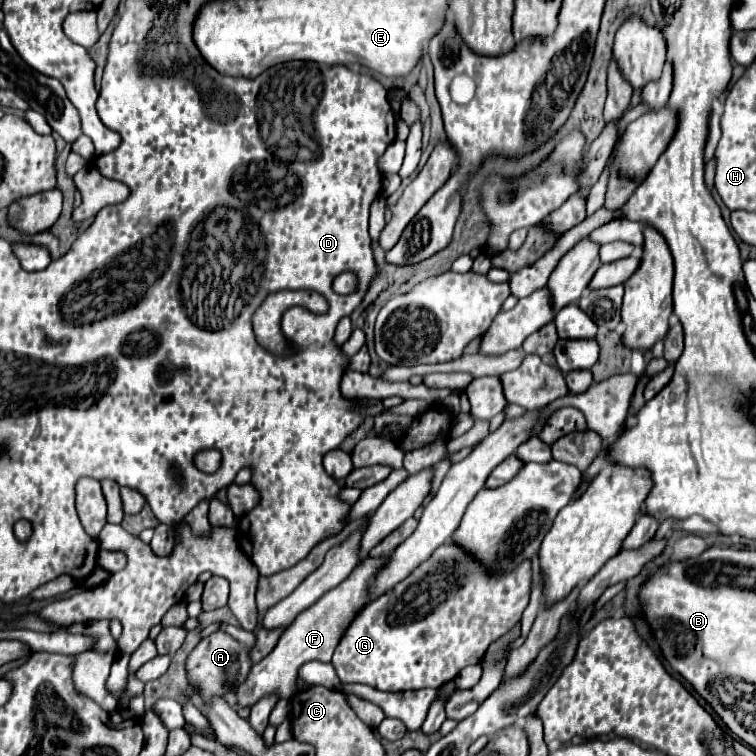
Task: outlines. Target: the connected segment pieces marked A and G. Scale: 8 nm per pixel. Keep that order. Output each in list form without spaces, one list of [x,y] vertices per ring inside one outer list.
[[[217,631],[211,633],[209,637],[203,637],[197,643],[197,647],[187,655],[185,671],[187,671],[187,683],[199,683],[199,687],[203,687],[203,699],[207,699],[207,695],[223,695],[223,699],[227,699],[227,703],[235,707],[237,705],[235,689],[243,685],[251,667],[253,663],[249,657],[249,649],[239,641],[235,641],[231,635]]]
[[[451,541],[443,543],[443,547],[439,547],[439,551],[435,551],[435,555],[431,555],[431,559],[427,559],[427,563],[423,563],[423,567],[419,567],[419,571],[413,571],[407,579],[403,579],[403,583],[399,583],[399,587],[395,587],[395,591],[387,591],[387,595],[381,595],[379,599],[375,599],[375,603],[371,603],[371,607],[365,607],[355,617],[355,623],[345,631],[343,639],[339,641],[332,656],[332,664],[337,677],[341,679],[341,683],[363,683],[363,685],[375,687],[379,691],[409,691],[409,689],[425,689],[425,687],[443,687],[445,683],[453,681],[459,675],[459,671],[463,667],[467,667],[469,663],[471,665],[481,663],[489,645],[495,643],[505,633],[509,633],[515,627],[515,623],[521,621],[521,615],[529,603],[531,573],[533,573],[531,563],[519,563],[519,567],[515,567],[515,571],[509,571],[507,575],[499,575],[499,579],[487,579],[487,575],[483,575],[483,571],[479,571],[479,567],[475,567],[475,563],[471,563],[471,559],[467,559],[467,555],[463,555],[463,551],[459,551],[459,547],[455,547]]]

